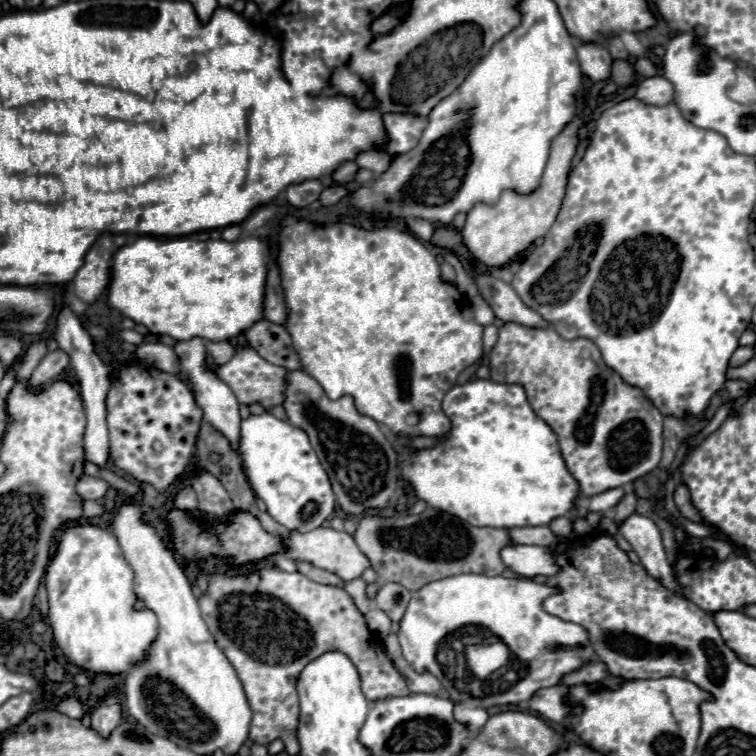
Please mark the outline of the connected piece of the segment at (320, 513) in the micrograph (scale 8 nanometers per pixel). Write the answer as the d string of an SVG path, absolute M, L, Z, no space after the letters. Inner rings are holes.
M262 413L262 415L250 415L248 419L242 421L242 439L240 439L240 449L238 455L242 459L242 465L246 467L246 477L256 493L256 497L260 497L266 507L268 513L282 523L288 531L312 531L316 527L322 525L322 521L326 521L336 505L336 497L332 491L332 485L328 481L328 475L320 463L320 459L316 457L310 439L306 435L306 431L302 431L296 425L290 425L288 421L276 419L272 413Z

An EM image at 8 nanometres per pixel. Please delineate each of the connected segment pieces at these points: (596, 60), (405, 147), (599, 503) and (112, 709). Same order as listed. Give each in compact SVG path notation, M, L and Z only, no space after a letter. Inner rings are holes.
M584 43L578 45L578 61L582 67L582 73L590 81L608 81L612 73L612 57L608 49L600 43Z
M396 113L384 115L384 125L388 131L388 143L384 145L384 149L390 155L400 155L400 151L410 151L412 147L416 147L420 131L424 131L424 123L428 123L426 117L396 115Z
M616 487L616 489L608 489L600 495L594 495L590 499L590 511L610 511L624 497L624 493L626 491L622 487Z
M112 691L110 695L106 695L104 703L92 713L92 729L106 739L118 727L118 723L120 723L120 703L116 691Z

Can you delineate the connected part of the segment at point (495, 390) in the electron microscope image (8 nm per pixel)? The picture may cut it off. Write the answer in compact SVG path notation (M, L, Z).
M474 379L474 381L468 381L464 385L456 385L444 397L444 413L452 421L452 431L448 433L446 441L442 441L440 445L436 445L432 449L424 449L424 451L418 451L418 453L410 453L410 447L400 447L400 471L402 471L402 477L408 483L412 483L412 489L416 491L418 499L424 499L430 507L436 507L440 511L448 511L450 515L456 515L456 517L460 517L460 519L464 519L464 521L468 521L468 523L472 523L476 527L504 527L504 529L526 527L526 525L548 525L552 519L568 515L574 509L576 499L580 495L578 481L570 475L570 471L568 471L568 467L566 467L566 463L562 459L556 433L540 417L536 417L536 413L532 411L530 403L526 401L526 393L524 393L524 389L520 385L504 385L504 383L496 383L492 379Z

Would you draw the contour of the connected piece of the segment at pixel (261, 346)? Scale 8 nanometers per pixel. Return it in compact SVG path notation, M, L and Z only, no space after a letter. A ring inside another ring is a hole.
M262 319L262 321L256 321L244 335L250 347L256 349L258 355L264 357L266 361L286 367L288 371L302 369L298 353L292 347L290 333L286 331L284 325L276 325Z

